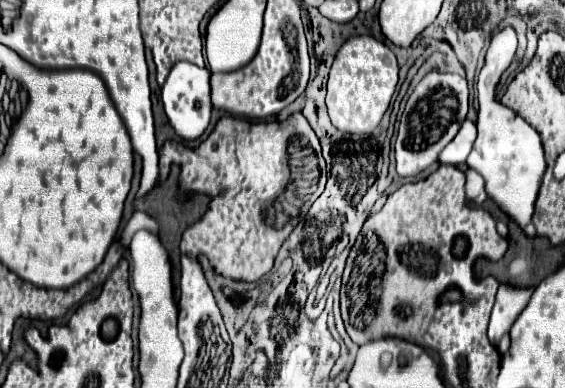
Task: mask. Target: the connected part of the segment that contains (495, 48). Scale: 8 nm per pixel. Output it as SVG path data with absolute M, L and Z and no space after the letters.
M506 27L498 31L490 39L490 47L486 51L486 63L478 75L478 137L474 141L474 149L468 157L468 167L478 171L486 181L486 193L494 203L506 211L520 227L530 223L534 201L538 195L540 179L544 173L544 151L540 143L540 135L512 109L504 107L494 99L496 85L500 75L508 69L510 61L516 53L516 33Z

